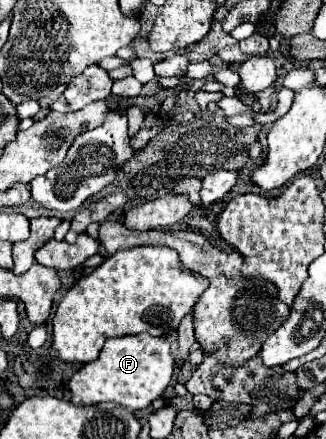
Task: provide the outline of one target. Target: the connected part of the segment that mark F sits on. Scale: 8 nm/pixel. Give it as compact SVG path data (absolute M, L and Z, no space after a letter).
M137 333L137 335L125 335L125 337L113 337L105 343L101 355L97 361L91 361L83 365L69 381L69 389L73 397L81 401L81 405L97 405L101 401L115 401L131 411L135 409L147 409L169 385L171 375L175 367L175 357L171 353L171 345L163 337L153 337L149 333Z

